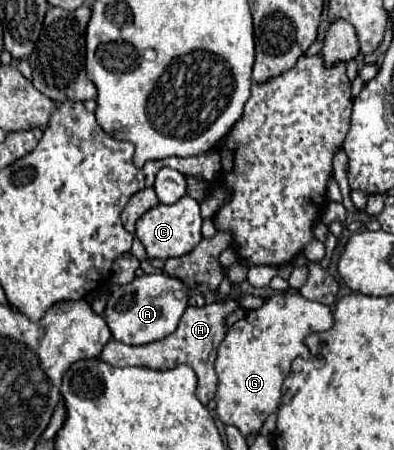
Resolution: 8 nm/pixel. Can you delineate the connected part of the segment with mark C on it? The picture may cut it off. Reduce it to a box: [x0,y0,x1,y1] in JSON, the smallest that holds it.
[136,195,202,259]

